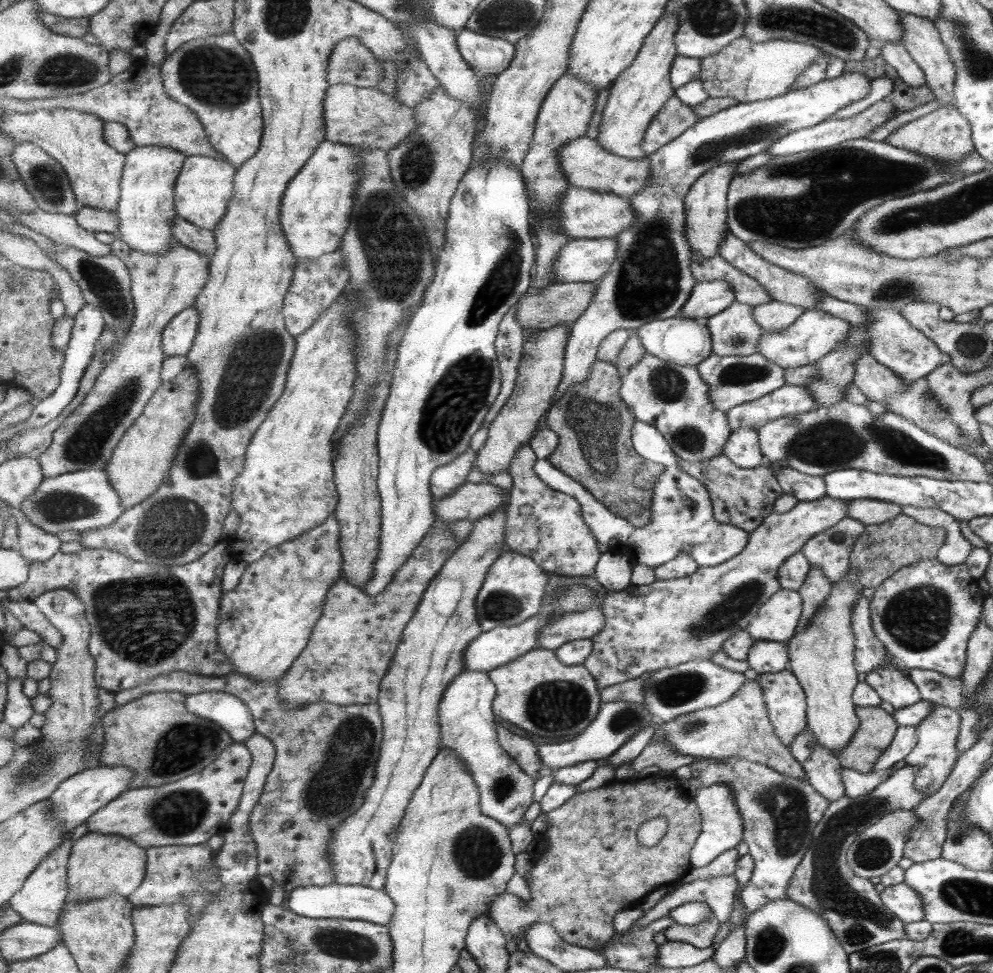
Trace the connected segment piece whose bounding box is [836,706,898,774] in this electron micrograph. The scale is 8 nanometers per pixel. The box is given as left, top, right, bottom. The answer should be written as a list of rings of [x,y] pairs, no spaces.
[[[856,706],[855,715],[859,720],[858,727],[847,744],[838,750],[836,759],[841,767],[870,774],[871,767],[886,750],[898,726],[892,716],[878,706]]]

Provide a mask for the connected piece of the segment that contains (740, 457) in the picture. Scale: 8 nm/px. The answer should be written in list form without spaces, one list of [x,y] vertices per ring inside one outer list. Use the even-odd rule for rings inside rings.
[[[751,427],[738,428],[732,432],[723,454],[739,468],[755,469],[765,463],[761,446],[758,445],[758,432]]]

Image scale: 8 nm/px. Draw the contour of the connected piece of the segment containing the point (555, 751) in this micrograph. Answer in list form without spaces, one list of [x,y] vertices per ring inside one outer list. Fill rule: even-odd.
[[[624,700],[602,703],[597,718],[579,736],[564,743],[539,744],[539,754],[544,766],[560,769],[566,766],[573,766],[588,760],[603,760],[617,752],[633,736],[639,734],[644,728],[656,722],[656,718],[647,710],[645,703],[630,703]]]

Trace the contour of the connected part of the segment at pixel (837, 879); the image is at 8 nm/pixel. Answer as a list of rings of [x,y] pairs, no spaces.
[[[903,765],[883,776],[883,780],[869,794],[857,798],[841,795],[841,798],[828,803],[822,819],[812,830],[813,842],[795,867],[794,876],[786,888],[789,900],[821,917],[847,955],[905,936],[903,922],[887,912],[873,889],[874,881],[855,876],[847,866],[845,850],[857,834],[879,817],[894,810],[912,810],[926,797],[923,791],[914,787],[915,773],[915,767]]]

